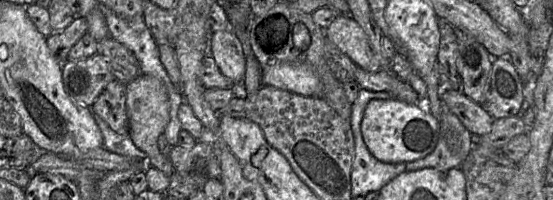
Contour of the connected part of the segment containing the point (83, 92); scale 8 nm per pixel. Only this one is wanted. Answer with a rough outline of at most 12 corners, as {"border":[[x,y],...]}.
{"border":[[95,54],[62,67],[65,92],[91,107],[115,80]]}

